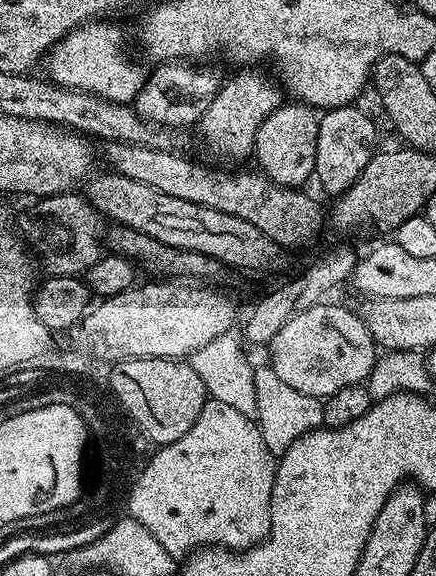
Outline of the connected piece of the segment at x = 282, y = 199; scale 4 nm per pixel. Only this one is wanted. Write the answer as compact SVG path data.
M118 139L108 140L104 147L105 159L116 174L131 177L131 181L143 181L143 185L151 185L151 189L180 197L182 201L195 201L195 205L207 205L207 209L219 209L219 213L243 217L243 221L267 233L267 237L280 247L301 247L321 231L321 207L311 196L304 195L304 190L278 187L260 173L231 175L227 171L212 171L201 163L192 163L177 155L176 150L160 151L142 143L120 143Z

